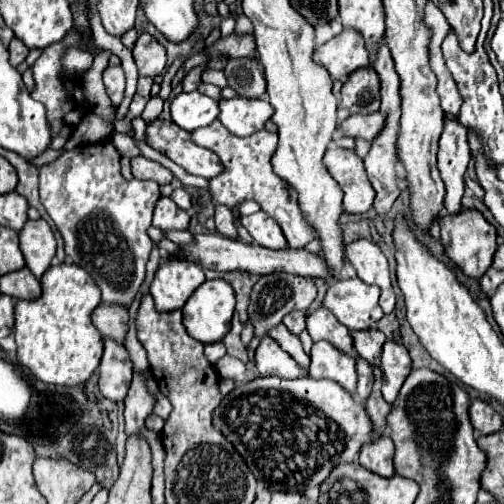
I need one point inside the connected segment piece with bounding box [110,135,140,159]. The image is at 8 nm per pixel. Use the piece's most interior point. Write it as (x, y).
(125, 145)

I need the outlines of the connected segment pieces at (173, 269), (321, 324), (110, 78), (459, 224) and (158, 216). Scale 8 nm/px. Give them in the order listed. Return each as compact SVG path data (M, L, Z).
M174 255L166 257L150 285L158 311L166 313L184 307L188 297L204 283L204 279L206 277L200 265Z
M320 307L310 317L306 317L306 329L314 341L326 339L334 347L338 347L338 351L342 351L344 355L358 359L358 353L354 353L350 331L342 323L338 323L338 319L326 307Z
M120 65L104 69L104 85L106 85L112 105L118 107L122 101L122 95L124 95L124 71Z
M464 209L458 215L444 215L440 219L442 227L442 247L444 253L460 267L460 271L472 279L480 279L492 265L492 255L496 251L496 229L490 225L476 209Z
M160 197L156 207L154 207L154 217L152 225L158 229L188 229L190 223L190 213L182 211L170 197Z

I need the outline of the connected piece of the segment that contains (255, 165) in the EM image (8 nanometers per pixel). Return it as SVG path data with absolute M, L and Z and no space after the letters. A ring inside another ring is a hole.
M216 119L214 123L200 127L198 131L192 131L192 141L200 147L214 151L224 165L220 175L216 175L214 179L208 179L208 193L214 207L226 205L230 211L236 211L236 207L242 205L244 201L256 201L262 211L266 211L282 227L284 237L288 239L288 245L294 249L302 249L316 237L312 227L304 221L300 213L296 193L284 181L280 181L280 177L276 177L272 171L270 157L276 151L276 143L278 143L276 133L262 129L248 137L236 137Z

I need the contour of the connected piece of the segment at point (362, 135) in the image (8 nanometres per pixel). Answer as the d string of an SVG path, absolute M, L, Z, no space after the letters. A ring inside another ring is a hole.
M376 111L370 115L350 115L340 123L340 131L344 133L344 137L372 141L382 129L382 125L384 125L384 115Z

